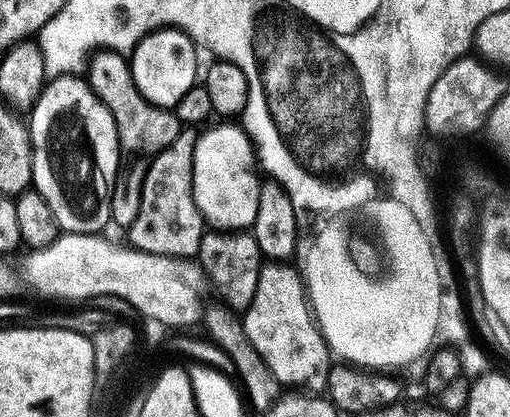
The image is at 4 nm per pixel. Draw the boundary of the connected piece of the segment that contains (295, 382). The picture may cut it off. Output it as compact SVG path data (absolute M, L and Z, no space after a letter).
M266 262L260 270L260 278L256 282L256 294L252 302L246 307L242 316L242 325L248 334L248 342L256 346L260 358L268 362L268 370L276 374L279 385L291 384L291 389L305 390L310 394L322 394L326 391L328 374L332 367L332 353L322 337L322 331L318 328L318 322L314 319L308 299L302 273L290 262Z

